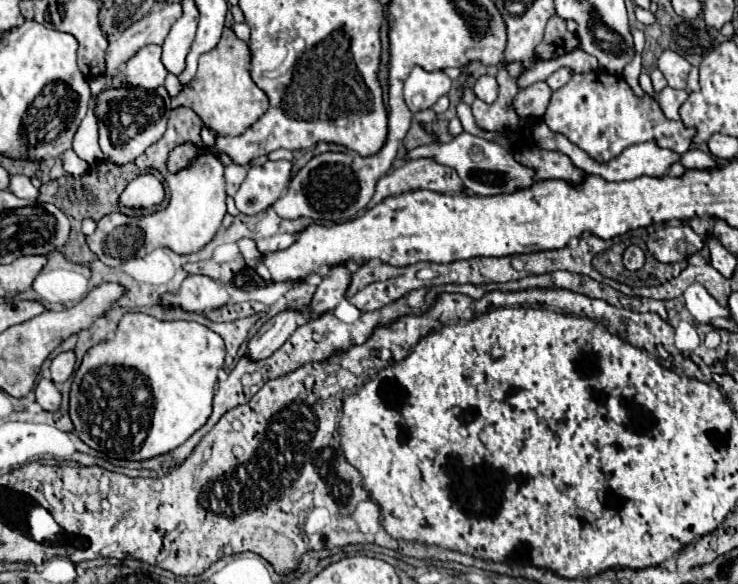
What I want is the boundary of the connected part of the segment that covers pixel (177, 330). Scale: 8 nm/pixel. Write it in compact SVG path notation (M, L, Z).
M126 313L116 337L88 349L74 373L70 389L70 419L76 435L110 459L144 461L174 451L212 413L218 369L224 365L224 341L212 329L194 321L158 321L144 313Z

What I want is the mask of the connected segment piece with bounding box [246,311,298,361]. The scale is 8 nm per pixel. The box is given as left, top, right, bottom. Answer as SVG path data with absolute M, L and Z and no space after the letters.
M282 311L282 313L274 315L272 319L268 319L260 327L260 331L256 333L256 337L252 337L248 341L246 357L250 361L268 359L296 331L296 327L298 327L296 325L296 317L298 317L298 311Z

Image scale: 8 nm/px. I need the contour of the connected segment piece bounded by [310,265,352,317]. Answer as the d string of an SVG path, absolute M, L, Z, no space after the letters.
M338 265L328 271L328 279L324 279L318 285L318 289L310 301L310 315L312 317L332 311L344 299L344 293L350 283L350 275L352 275L352 271L348 269L348 265Z

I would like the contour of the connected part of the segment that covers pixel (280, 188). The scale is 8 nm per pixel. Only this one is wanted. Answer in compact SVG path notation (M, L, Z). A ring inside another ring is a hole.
M266 161L248 169L244 183L234 195L236 207L242 215L258 215L266 211L286 189L292 165L288 161Z

